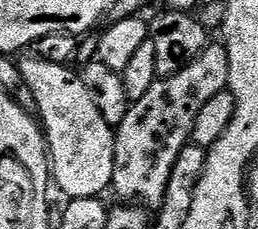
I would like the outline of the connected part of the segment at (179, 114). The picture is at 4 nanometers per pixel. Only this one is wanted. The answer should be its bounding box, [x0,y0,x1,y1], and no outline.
[111,42,230,210]

